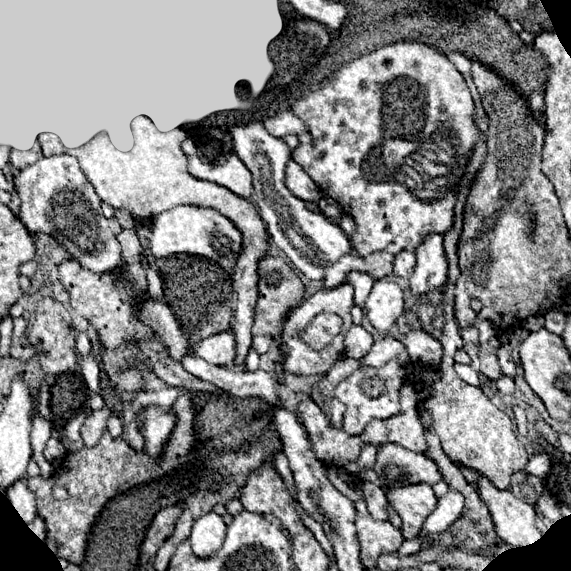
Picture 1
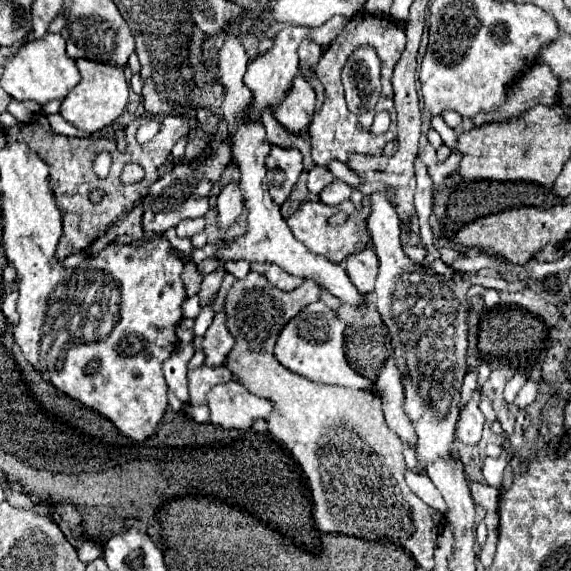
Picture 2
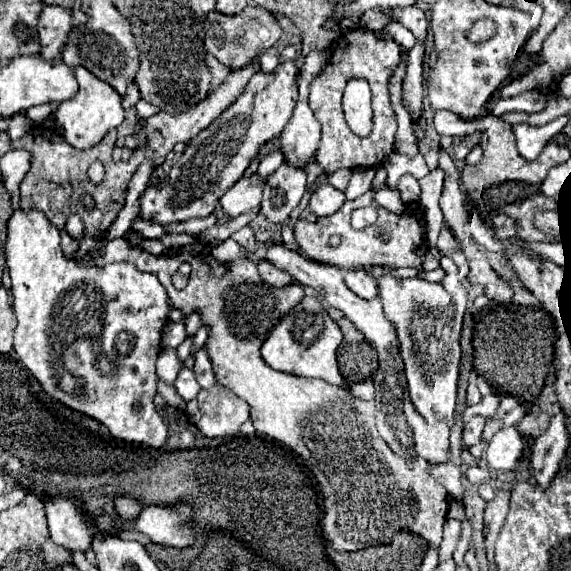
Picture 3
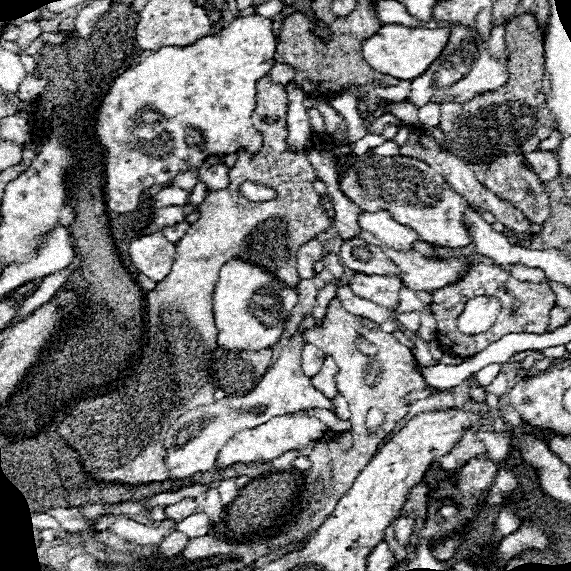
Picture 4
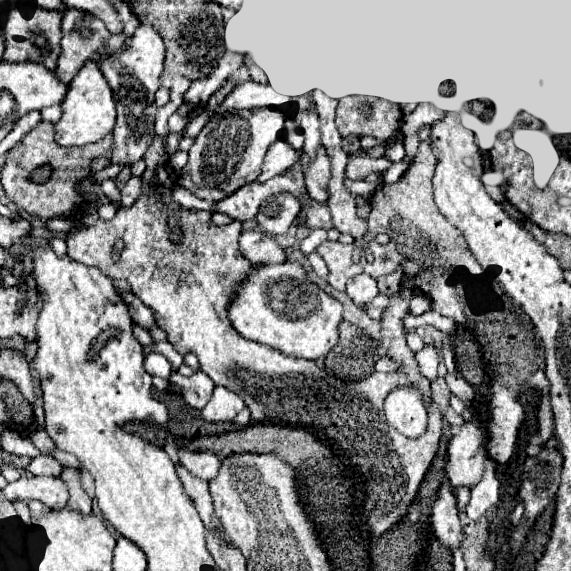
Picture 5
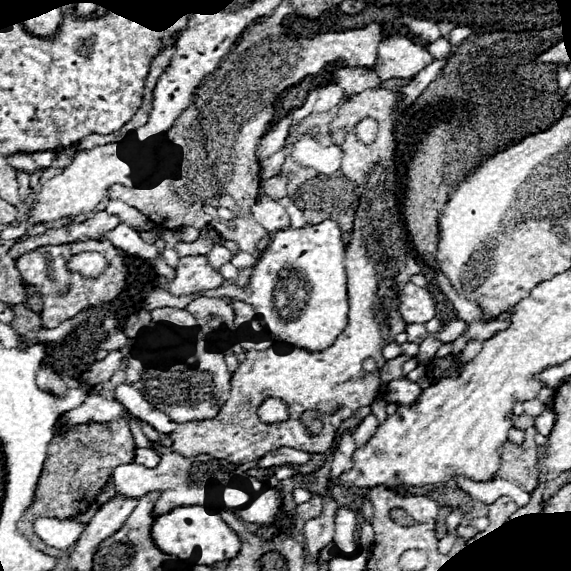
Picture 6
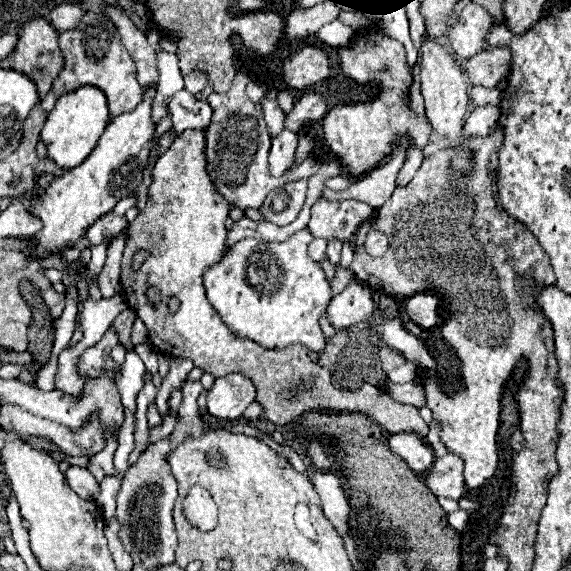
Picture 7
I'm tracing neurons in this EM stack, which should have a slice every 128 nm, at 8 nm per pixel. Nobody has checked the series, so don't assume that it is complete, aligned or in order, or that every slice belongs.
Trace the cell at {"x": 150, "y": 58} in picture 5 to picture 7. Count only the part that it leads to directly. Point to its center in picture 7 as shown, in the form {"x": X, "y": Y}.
{"x": 69, "y": 207}

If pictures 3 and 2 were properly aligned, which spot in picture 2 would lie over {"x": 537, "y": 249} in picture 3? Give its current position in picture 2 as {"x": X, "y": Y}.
{"x": 535, "y": 256}

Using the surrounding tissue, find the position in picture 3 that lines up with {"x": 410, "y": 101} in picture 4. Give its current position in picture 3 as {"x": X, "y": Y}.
{"x": 140, "y": 123}

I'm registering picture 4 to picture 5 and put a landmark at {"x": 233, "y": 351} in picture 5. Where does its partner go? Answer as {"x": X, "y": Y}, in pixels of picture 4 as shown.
{"x": 208, "y": 253}

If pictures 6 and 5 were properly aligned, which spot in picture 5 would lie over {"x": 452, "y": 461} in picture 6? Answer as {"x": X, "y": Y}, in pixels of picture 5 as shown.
{"x": 64, "y": 382}

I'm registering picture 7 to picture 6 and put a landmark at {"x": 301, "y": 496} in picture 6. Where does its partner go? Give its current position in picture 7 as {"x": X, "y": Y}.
{"x": 82, "y": 229}

